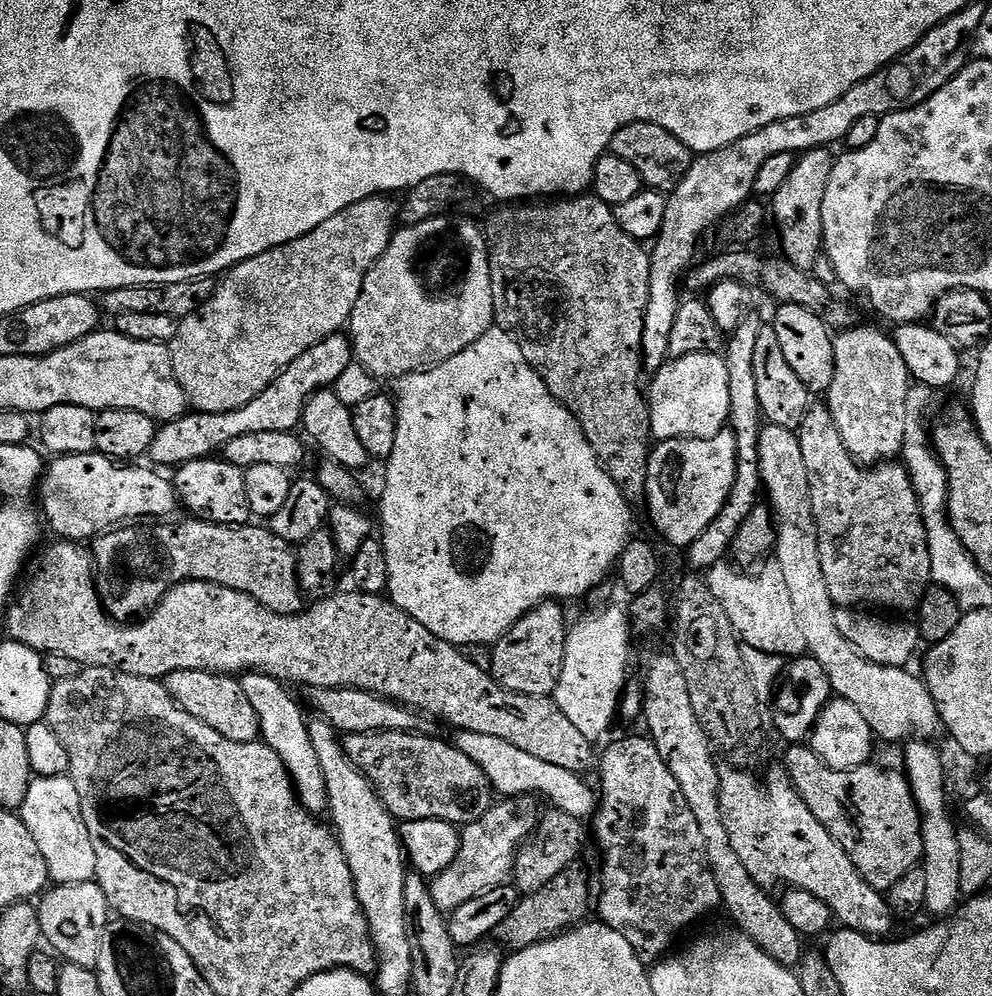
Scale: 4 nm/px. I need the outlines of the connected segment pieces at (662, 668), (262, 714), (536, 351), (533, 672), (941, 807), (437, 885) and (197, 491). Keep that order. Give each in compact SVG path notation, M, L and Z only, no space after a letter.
M667 651L650 657L648 669L644 672L642 691L642 720L648 723L647 735L654 742L658 754L662 754L670 766L670 774L678 778L678 786L682 786L682 794L686 794L686 802L690 802L690 810L694 810L698 826L702 826L702 838L706 838L710 868L714 870L723 907L728 907L729 914L736 919L735 927L751 938L762 951L788 969L795 969L802 960L801 934L794 930L794 926L790 926L790 918L786 918L783 907L777 901L775 904L765 888L754 882L750 870L746 870L742 858L738 858L730 842L730 834L726 834L726 822L722 822L720 805L722 768L716 765L714 745L702 722L698 722L698 714L694 714L694 702L690 702L690 686L686 686L686 674L682 674L682 666L678 666L678 662Z
M265 672L243 673L239 677L239 682L246 698L250 698L250 706L254 706L254 710L258 714L263 743L274 749L278 758L282 758L282 762L292 778L292 787L296 789L300 803L304 805L306 811L313 814L320 814L322 810L324 812L328 808L328 790L322 765L318 762L318 754L314 752L314 745L310 742L309 717L304 716L299 702L287 692L289 689L281 681L267 676Z
M581 194L567 198L552 198L547 202L516 202L511 206L500 206L496 213L486 223L488 238L488 257L492 271L494 286L494 306L496 320L507 331L515 334L520 341L520 349L530 362L536 373L544 379L552 397L562 402L578 418L588 441L603 462L604 469L614 478L618 490L629 505L643 501L648 495L648 457L652 427L650 426L650 407L646 392L640 389L640 379L646 376L644 370L644 323L646 322L646 306L650 302L650 262L649 249L641 241L630 238L622 226L618 226L616 214L612 205L602 202L594 194Z
M545 602L530 610L496 641L492 649L492 677L506 690L531 696L552 696L562 676L563 659L570 620L564 617L565 605Z
M913 738L907 741L906 747L908 748L904 752L904 765L902 765L903 771L906 773L908 778L908 784L912 788L912 796L916 799L916 804L920 808L920 817L923 820L923 842L924 842L924 858L922 861L922 867L924 873L926 874L926 902L924 903L924 907L926 909L927 915L932 915L936 917L932 918L948 918L951 917L952 913L956 911L957 908L960 907L962 903L962 893L960 891L960 883L962 882L962 846L960 845L960 832L958 831L958 827L956 828L956 824L952 821L952 816L948 813L948 802L950 803L950 793L949 789L946 787L946 760L943 760L940 757L940 752L938 749L932 745L932 742L929 742L924 738Z
M516 795L493 803L485 816L463 825L458 858L442 874L431 877L432 897L445 914L450 914L483 892L500 888L513 879L516 856L528 843L542 819L541 801L535 795Z
M223 458L195 460L179 465L174 472L176 494L181 505L189 508L193 517L212 524L244 526L253 519L250 502L246 498L245 469L229 464Z

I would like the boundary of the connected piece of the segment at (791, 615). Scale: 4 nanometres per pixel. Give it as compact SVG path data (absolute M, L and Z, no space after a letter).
M723 560L707 569L705 580L709 590L726 610L731 624L743 643L783 658L805 655L808 646L801 626L797 622L794 602L791 601L781 564L770 560L762 567L764 568L756 574L746 574L744 572L747 571Z

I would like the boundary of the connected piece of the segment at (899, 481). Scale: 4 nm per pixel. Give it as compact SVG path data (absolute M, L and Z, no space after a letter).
M813 403L809 407L802 426L798 429L800 445L802 446L802 458L806 458L806 470L812 487L812 505L814 506L814 518L818 526L818 542L820 543L820 557L822 558L822 574L826 574L826 586L830 586L830 598L836 603L837 608L855 608L857 610L883 610L888 614L904 614L900 612L915 613L920 607L922 598L933 587L932 567L930 566L930 546L926 538L926 526L920 509L920 499L912 485L912 479L907 467L900 462L881 462L875 466L865 466L859 463L852 451L842 440L842 434L838 432L838 426L827 403Z

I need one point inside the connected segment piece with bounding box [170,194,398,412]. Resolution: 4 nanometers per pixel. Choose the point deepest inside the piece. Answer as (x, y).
(272, 307)

